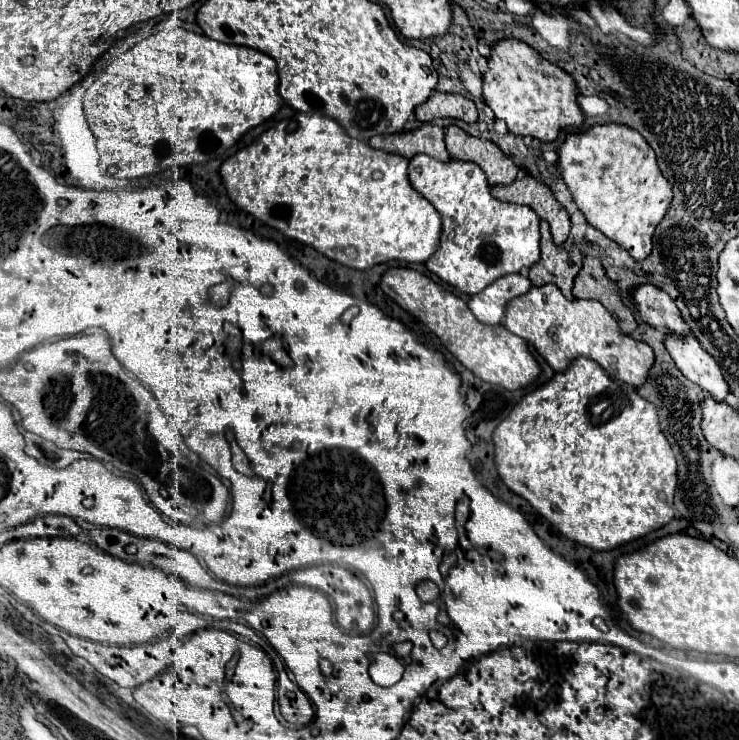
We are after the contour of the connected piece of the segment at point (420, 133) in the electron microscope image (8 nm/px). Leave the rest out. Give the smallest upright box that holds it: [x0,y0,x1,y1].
[369,124,449,160]

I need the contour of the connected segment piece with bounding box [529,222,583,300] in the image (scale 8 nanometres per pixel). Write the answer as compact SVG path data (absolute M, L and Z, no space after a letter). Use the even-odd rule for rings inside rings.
M541 222L541 258L529 268L529 280L533 286L543 284L555 284L565 298L571 298L573 278L577 276L579 268L583 264L583 254L579 254L577 248L565 250L563 246L557 246L551 238L549 224Z

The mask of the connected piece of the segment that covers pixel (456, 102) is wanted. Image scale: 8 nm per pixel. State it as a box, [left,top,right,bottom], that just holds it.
[415,90,477,122]

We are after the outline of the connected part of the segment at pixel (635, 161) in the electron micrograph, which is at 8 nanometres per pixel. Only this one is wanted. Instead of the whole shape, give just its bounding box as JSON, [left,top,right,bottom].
[557,124,673,260]

